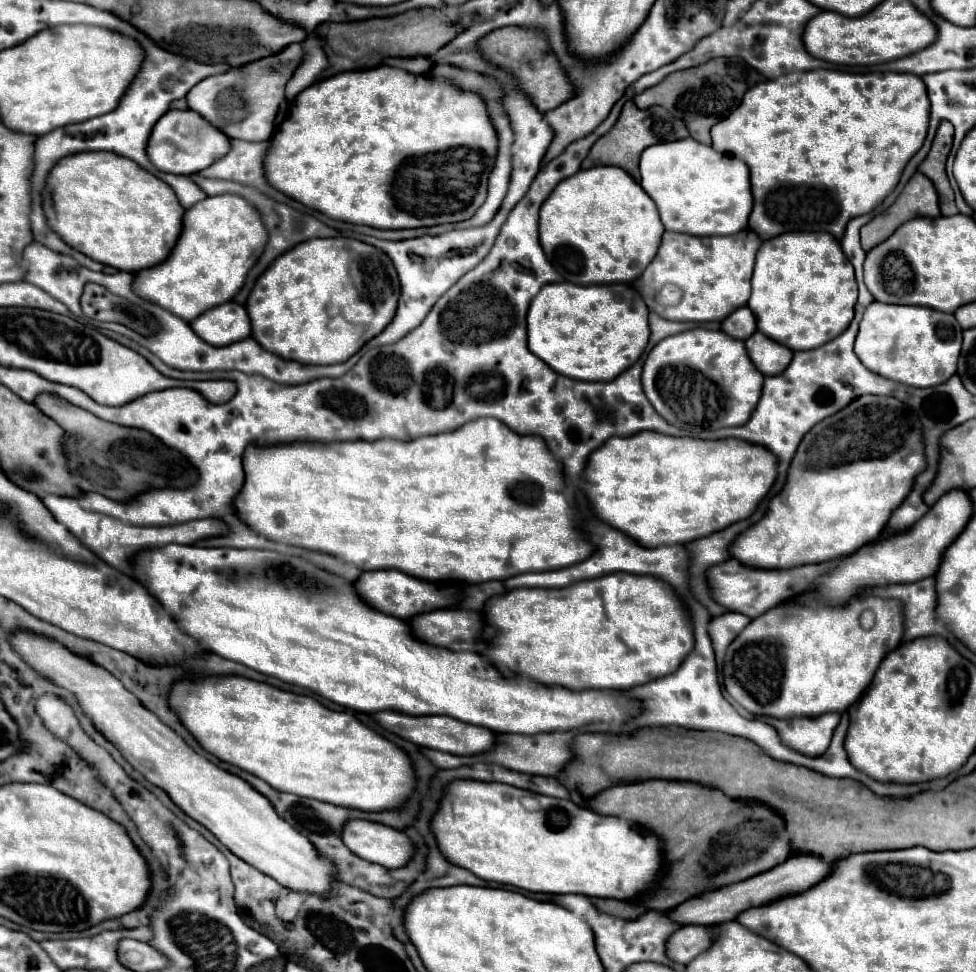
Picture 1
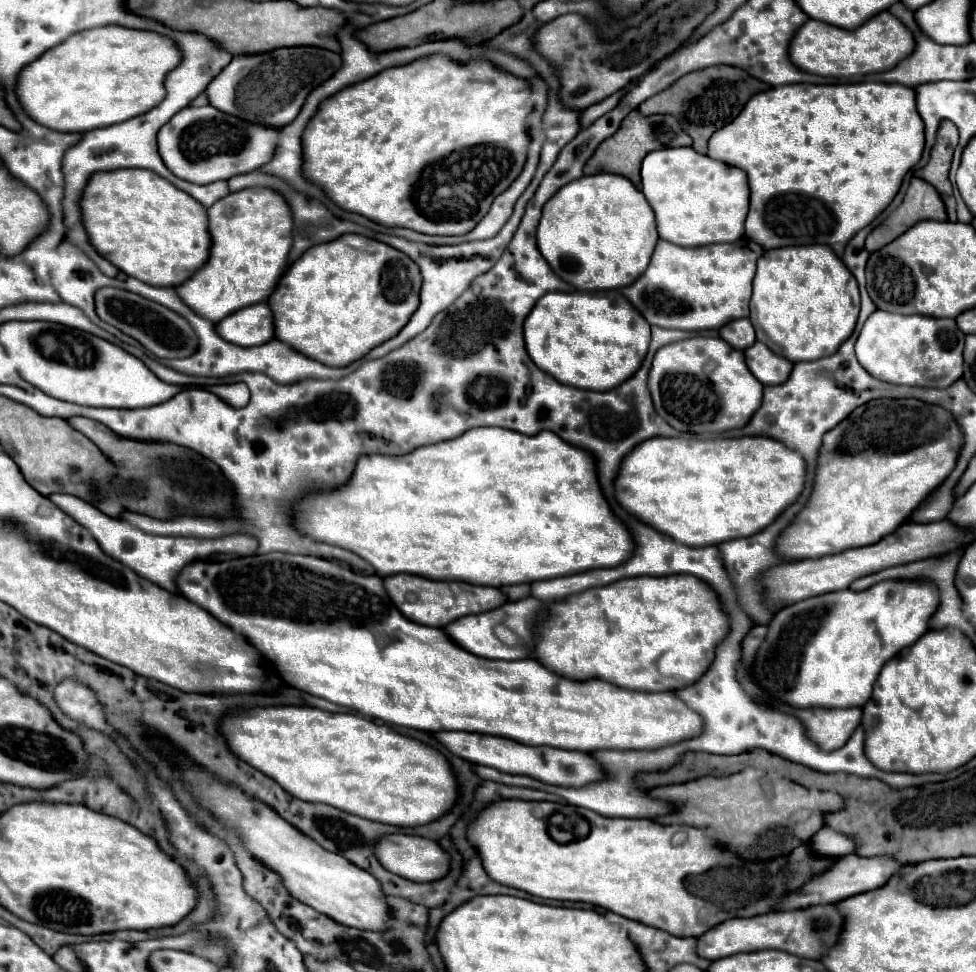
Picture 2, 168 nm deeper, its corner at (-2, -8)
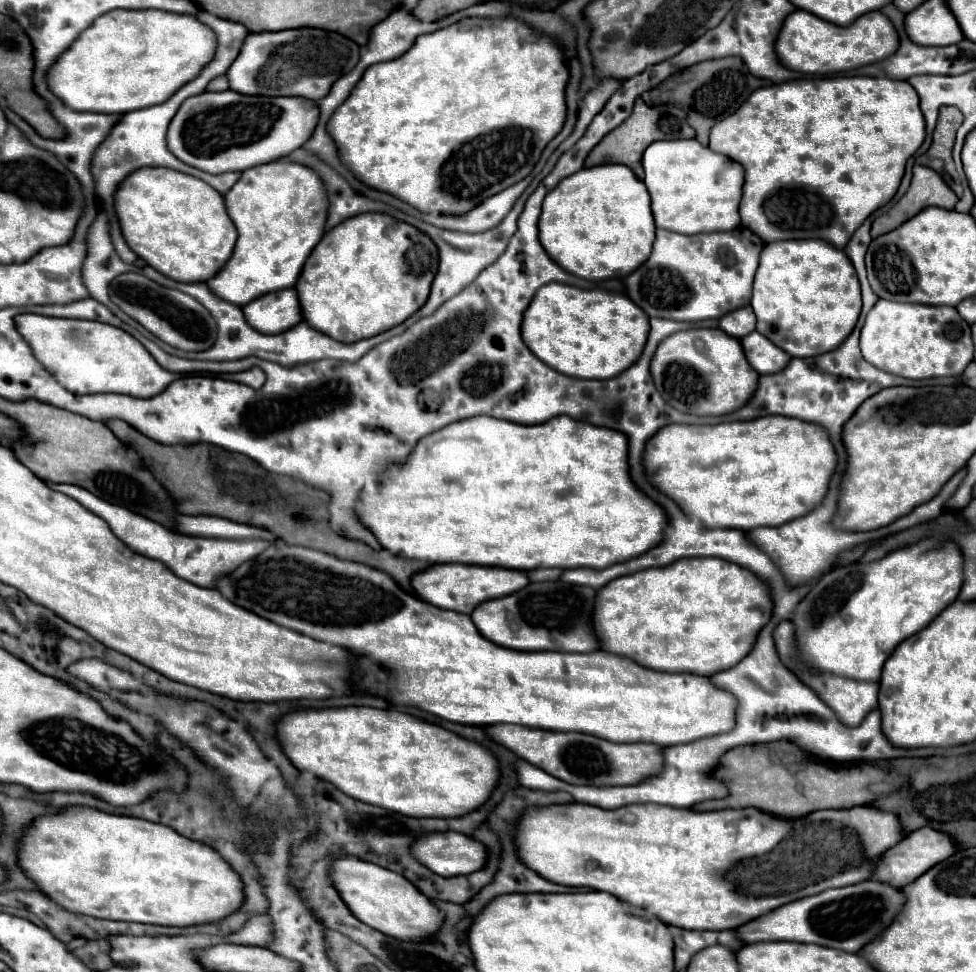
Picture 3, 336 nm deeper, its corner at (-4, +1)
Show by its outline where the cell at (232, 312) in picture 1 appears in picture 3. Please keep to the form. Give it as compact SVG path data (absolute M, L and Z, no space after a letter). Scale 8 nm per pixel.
M296 289L266 293L244 307L248 323L260 333L282 333L304 321Z

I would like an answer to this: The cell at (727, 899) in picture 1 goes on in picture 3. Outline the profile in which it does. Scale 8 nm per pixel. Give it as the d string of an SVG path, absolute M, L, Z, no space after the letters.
M922 827L918 831L912 831L902 843L898 843L890 851L886 851L886 855L878 863L872 879L882 879L882 883L894 883L896 887L906 887L908 883L918 879L918 875L926 873L930 867L934 867L936 863L954 855L956 851L958 851L958 843L954 839L950 839L950 835L936 831L932 827Z

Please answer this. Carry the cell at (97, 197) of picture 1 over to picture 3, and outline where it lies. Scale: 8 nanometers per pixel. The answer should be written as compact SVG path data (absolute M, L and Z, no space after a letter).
M146 167L124 179L114 197L126 243L162 275L184 283L206 283L232 257L236 225L226 213L224 197L202 179L174 169Z

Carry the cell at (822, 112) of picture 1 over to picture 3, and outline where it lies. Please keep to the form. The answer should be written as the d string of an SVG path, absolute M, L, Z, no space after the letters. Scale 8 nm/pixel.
M886 77L802 79L762 87L710 133L710 149L744 167L740 217L762 241L822 239L844 249L862 221L898 191L906 161L924 141L918 93L908 81Z

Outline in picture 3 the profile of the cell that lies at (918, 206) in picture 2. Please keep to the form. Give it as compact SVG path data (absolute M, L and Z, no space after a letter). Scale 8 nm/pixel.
M914 165L914 177L906 195L888 213L882 213L874 219L870 233L872 237L878 237L886 231L894 231L906 219L914 217L918 211L926 207L938 205L944 209L954 209L956 201L958 197L954 195L954 191L944 183L944 179L934 169Z

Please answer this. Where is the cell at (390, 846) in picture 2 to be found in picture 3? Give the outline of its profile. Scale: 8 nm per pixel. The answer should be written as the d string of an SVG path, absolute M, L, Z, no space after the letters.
M446 831L422 835L414 843L414 857L442 877L470 875L488 861L488 849L474 837Z

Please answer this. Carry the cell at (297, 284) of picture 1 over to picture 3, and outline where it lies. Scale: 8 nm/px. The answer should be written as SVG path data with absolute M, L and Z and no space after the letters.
M386 213L354 215L330 229L304 265L296 283L304 321L342 343L388 331L426 303L438 261L438 247L424 231Z

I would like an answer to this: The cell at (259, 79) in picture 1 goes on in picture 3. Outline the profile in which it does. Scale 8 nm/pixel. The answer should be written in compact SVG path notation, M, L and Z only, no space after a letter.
M300 27L284 31L250 33L240 49L240 55L228 69L230 89L244 95L302 95L306 99L320 101L330 93L336 79L356 67L360 59L360 47L334 31Z

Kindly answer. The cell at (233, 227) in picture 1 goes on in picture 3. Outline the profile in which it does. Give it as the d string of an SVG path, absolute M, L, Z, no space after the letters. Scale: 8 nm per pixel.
M272 161L242 171L242 177L224 199L238 229L238 241L224 269L208 281L210 289L218 297L244 307L266 293L294 287L326 227L330 201L320 175L300 163Z

